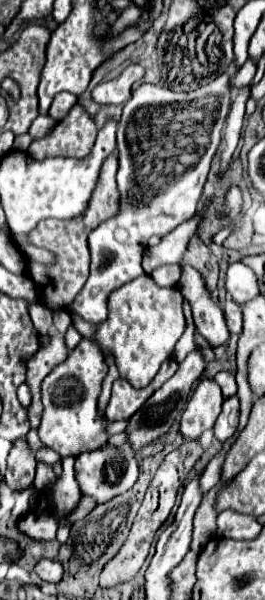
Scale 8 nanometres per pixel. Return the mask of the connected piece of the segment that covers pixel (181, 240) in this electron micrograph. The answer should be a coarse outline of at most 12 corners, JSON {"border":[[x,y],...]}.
{"border":[[199,215],[181,223],[149,247],[143,255],[143,271],[167,263],[181,263]]}

